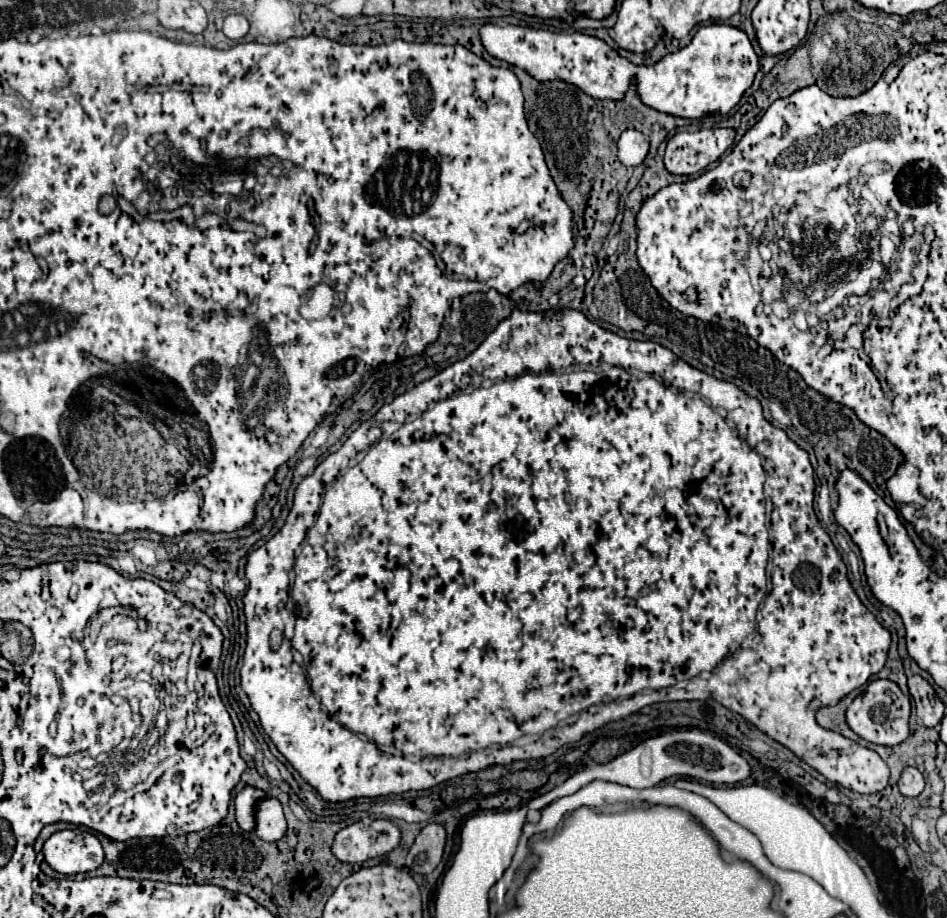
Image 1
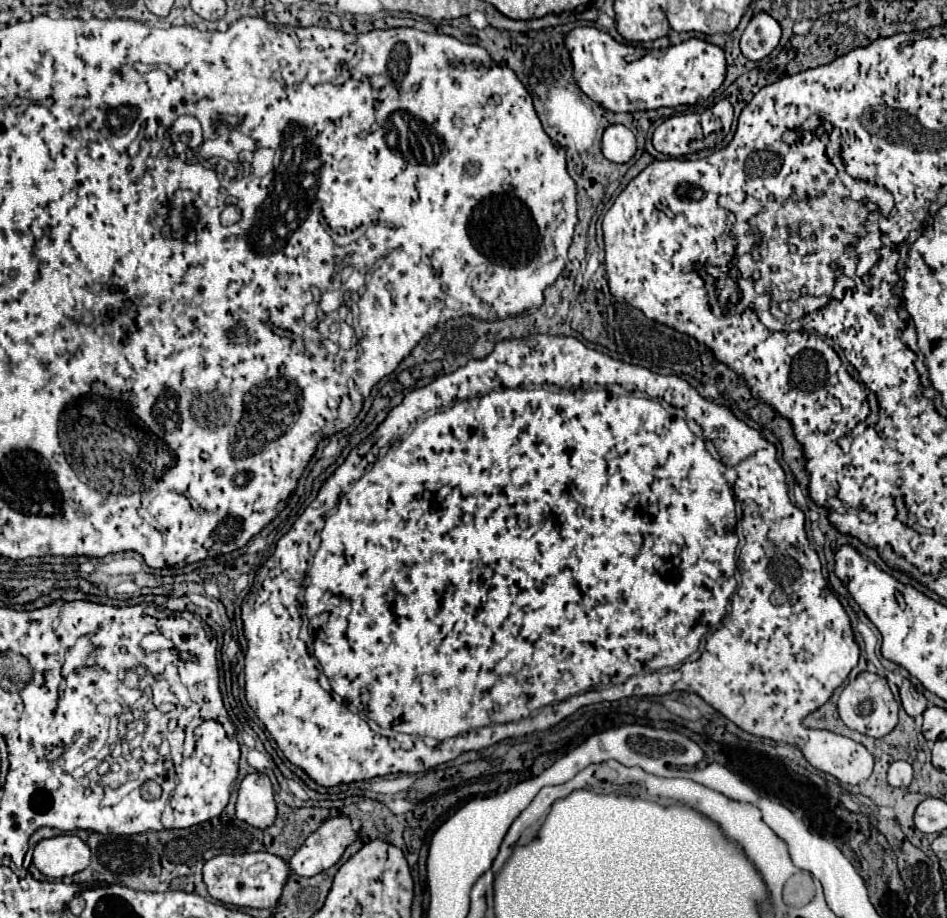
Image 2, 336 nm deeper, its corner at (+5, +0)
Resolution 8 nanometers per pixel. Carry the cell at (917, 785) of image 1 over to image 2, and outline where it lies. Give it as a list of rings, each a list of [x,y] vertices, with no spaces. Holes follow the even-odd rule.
[[[893,761],[889,765],[887,771],[887,781],[891,787],[899,787],[899,789],[907,789],[911,785],[913,779],[913,769],[907,761]]]

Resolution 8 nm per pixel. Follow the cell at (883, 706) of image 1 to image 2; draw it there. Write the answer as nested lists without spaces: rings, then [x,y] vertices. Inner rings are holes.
[[[859,673],[855,681],[851,681],[839,701],[837,701],[837,707],[839,707],[839,717],[841,721],[849,727],[849,729],[855,729],[859,733],[865,733],[869,737],[883,737],[887,733],[893,731],[893,727],[897,725],[897,701],[893,699],[893,693],[885,681],[885,677],[879,677],[875,673]]]

